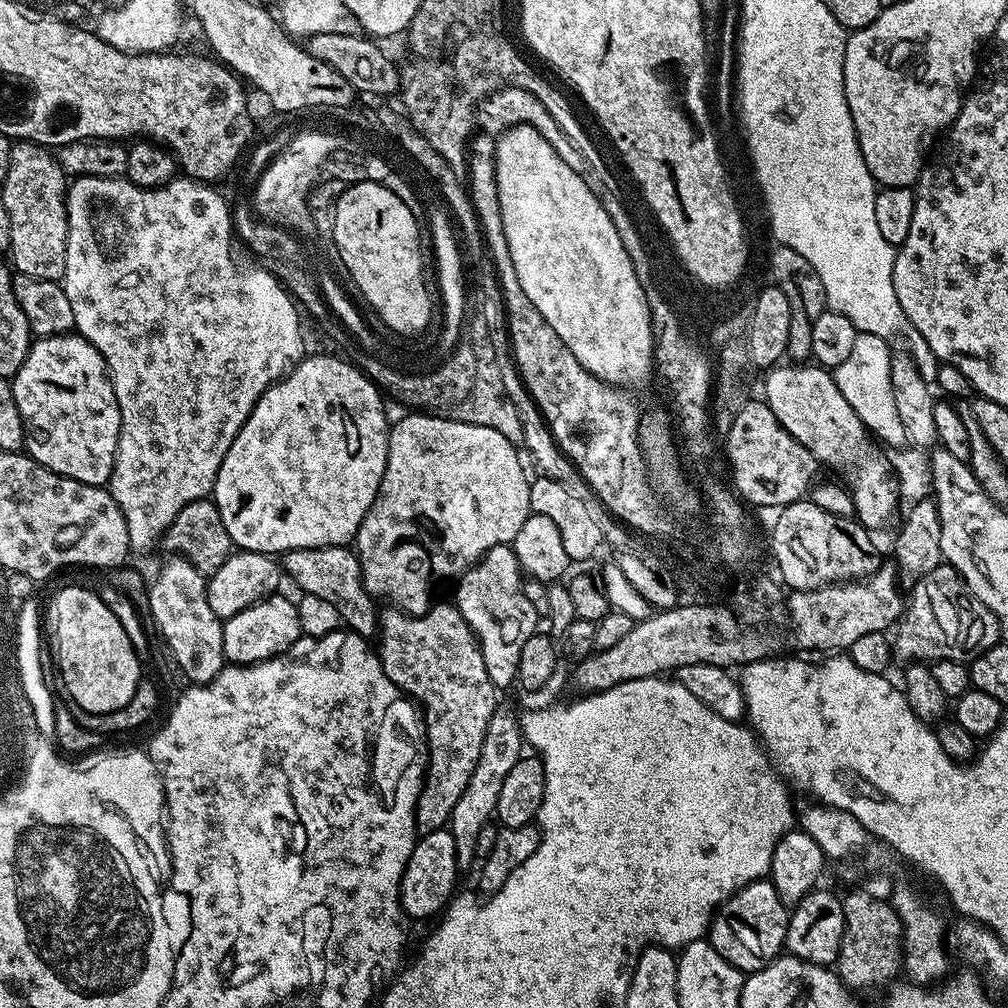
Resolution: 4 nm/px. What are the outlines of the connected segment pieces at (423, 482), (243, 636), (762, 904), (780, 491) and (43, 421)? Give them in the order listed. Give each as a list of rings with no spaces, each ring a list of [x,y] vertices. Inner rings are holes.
[[[404,414],[400,421],[391,425],[388,434],[388,457],[386,458],[386,470],[380,483],[380,489],[376,495],[376,500],[370,506],[362,526],[356,532],[354,541],[354,551],[356,557],[360,559],[360,569],[364,579],[364,589],[372,595],[373,598],[382,595],[388,596],[387,603],[406,612],[410,616],[420,616],[426,611],[424,604],[424,580],[420,576],[408,576],[408,560],[417,560],[420,564],[428,564],[428,572],[432,576],[437,576],[440,580],[451,581],[453,578],[459,578],[467,568],[472,567],[477,560],[488,553],[494,546],[499,544],[511,545],[512,539],[522,530],[522,522],[532,512],[530,506],[530,476],[524,473],[524,464],[520,461],[517,445],[511,444],[498,430],[490,430],[490,426],[478,426],[477,424],[467,424],[461,420],[445,418],[440,414]]]
[[[273,594],[265,600],[259,600],[238,615],[223,621],[224,659],[228,664],[257,664],[275,656],[283,656],[301,639],[295,603],[280,595]]]
[[[771,879],[755,880],[738,890],[716,909],[708,925],[706,939],[739,972],[751,974],[762,970],[785,951],[784,939],[788,929],[789,905],[778,898]]]
[[[749,398],[746,406],[738,410],[738,418],[734,418],[734,426],[730,426],[726,443],[728,464],[732,467],[730,483],[741,501],[776,510],[809,495],[817,479],[818,461],[806,446],[802,446],[802,442],[795,440],[780,425],[763,399]]]
[[[79,334],[33,339],[28,357],[15,376],[11,377],[10,383],[14,390],[14,402],[18,402],[18,414],[22,414],[22,422],[31,431],[32,428],[36,431],[36,436],[28,434],[24,437],[27,455],[51,472],[57,472],[66,478],[74,478],[83,484],[107,485],[112,478],[118,450],[120,411],[112,389],[112,380],[108,376],[108,364],[102,354],[98,354],[96,347]]]

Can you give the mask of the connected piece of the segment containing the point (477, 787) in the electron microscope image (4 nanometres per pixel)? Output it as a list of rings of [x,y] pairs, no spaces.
[[[497,706],[490,718],[490,726],[486,726],[486,738],[482,738],[482,754],[478,754],[478,766],[474,766],[474,774],[470,774],[470,782],[466,790],[462,790],[462,798],[458,798],[446,825],[447,831],[451,832],[454,838],[457,869],[464,870],[471,866],[472,860],[477,859],[478,834],[482,826],[486,826],[493,819],[502,782],[506,779],[506,774],[510,774],[514,762],[520,760],[520,747],[525,747],[525,744],[519,715],[504,706]]]

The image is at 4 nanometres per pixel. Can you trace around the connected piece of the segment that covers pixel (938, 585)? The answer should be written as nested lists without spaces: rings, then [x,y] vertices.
[[[941,562],[937,568],[927,572],[911,588],[906,611],[895,632],[894,656],[897,661],[904,660],[903,662],[970,662],[978,654],[990,650],[990,646],[1001,643],[996,616],[986,606],[982,606],[978,598],[972,596],[963,578],[947,562]]]

